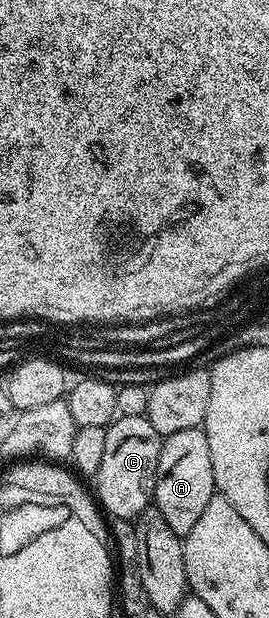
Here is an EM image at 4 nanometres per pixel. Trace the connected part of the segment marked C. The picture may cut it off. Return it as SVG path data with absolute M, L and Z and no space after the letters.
M119 415L106 428L105 454L101 469L93 476L97 503L108 516L115 519L138 520L147 507L152 506L157 481L157 461L161 457L164 436L146 417Z

